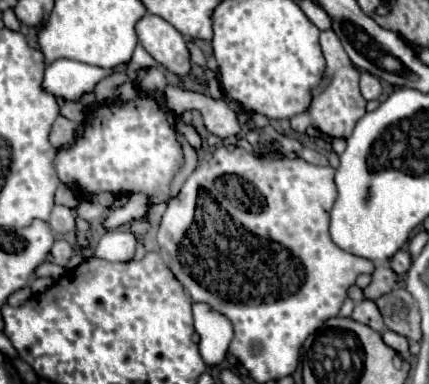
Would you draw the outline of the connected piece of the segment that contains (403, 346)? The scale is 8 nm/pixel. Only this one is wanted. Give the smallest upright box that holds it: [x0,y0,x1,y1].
[383,330,409,356]

